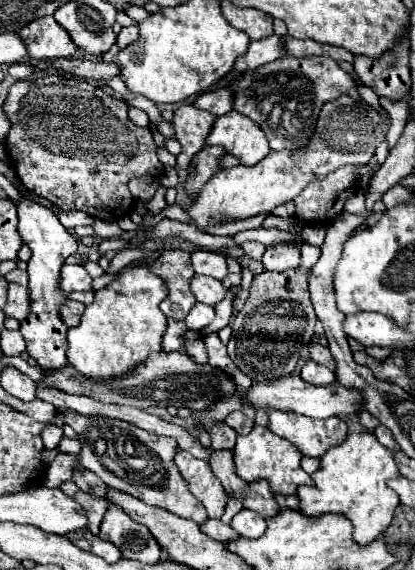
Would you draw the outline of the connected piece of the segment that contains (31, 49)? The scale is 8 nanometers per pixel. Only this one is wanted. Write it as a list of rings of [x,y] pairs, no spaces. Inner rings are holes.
[[[53,16],[33,20],[25,24],[17,34],[25,42],[27,54],[33,60],[71,58],[81,54],[81,50],[71,42],[67,30],[63,30],[63,26],[59,26]]]

